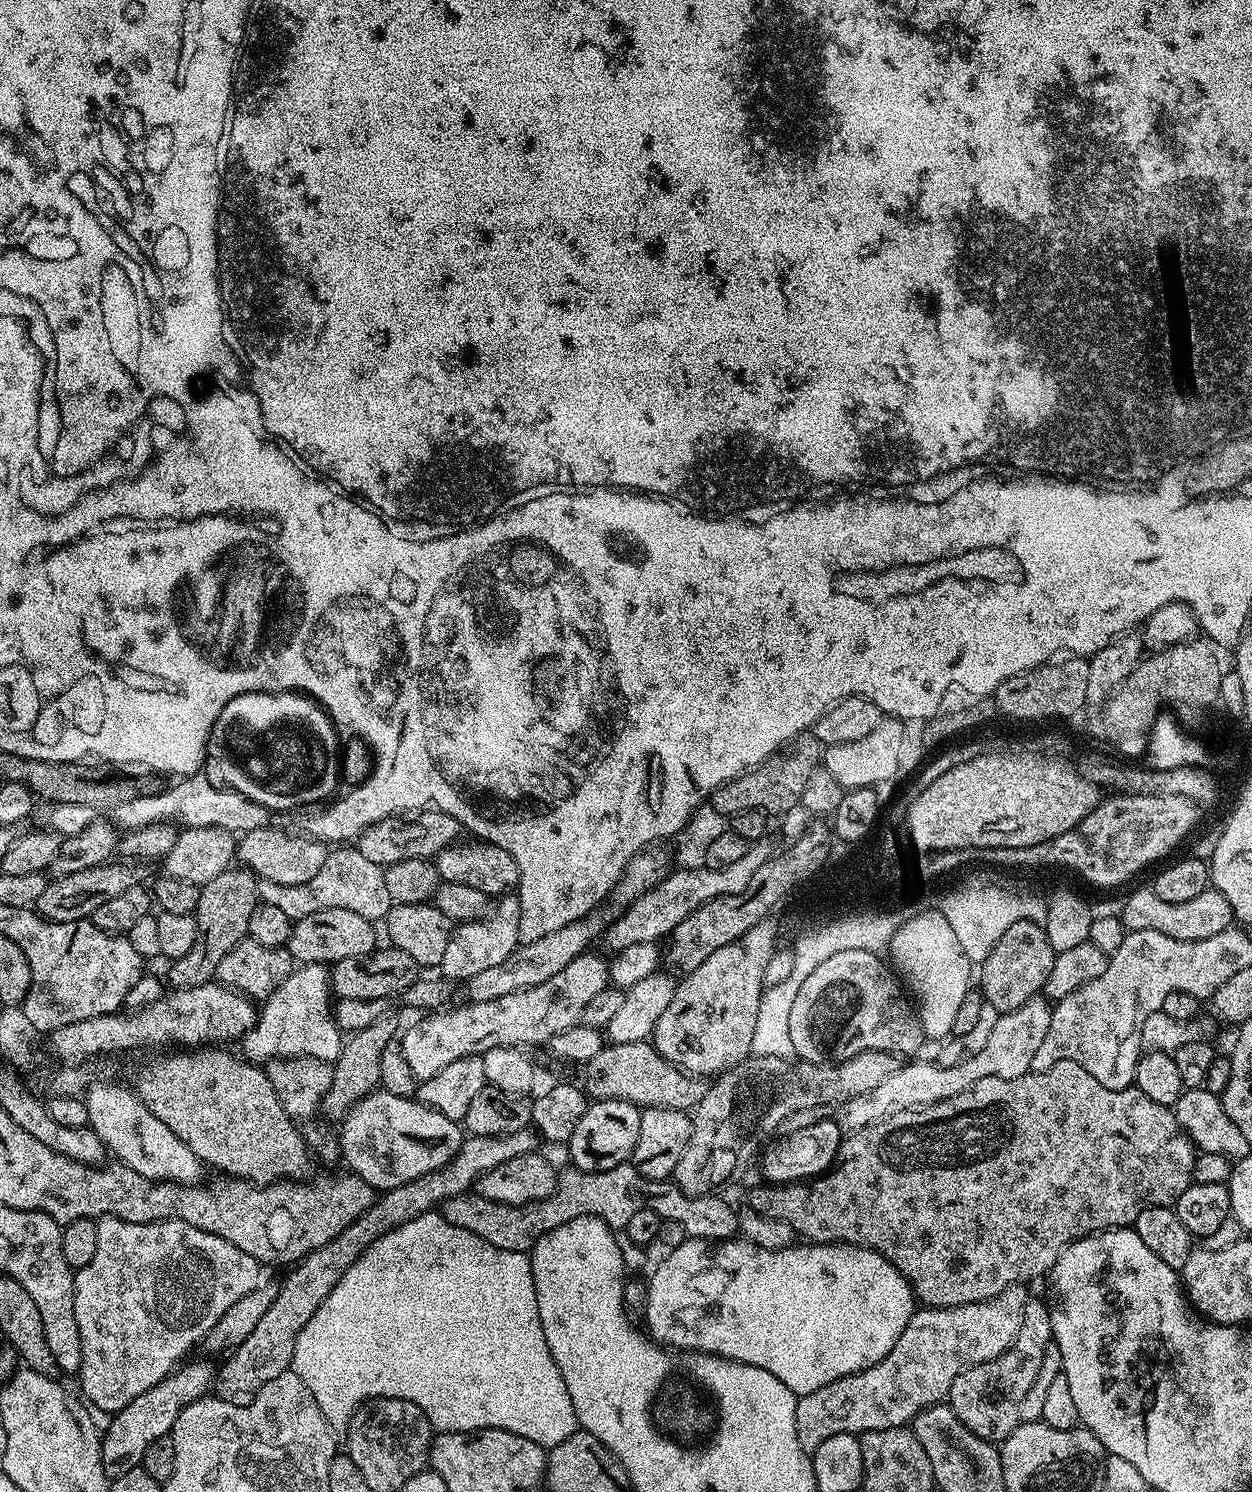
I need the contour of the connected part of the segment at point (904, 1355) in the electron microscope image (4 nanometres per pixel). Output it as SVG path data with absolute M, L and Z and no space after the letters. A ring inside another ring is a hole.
M1011 1284L994 1299L984 1300L981 1304L963 1304L957 1308L924 1306L913 1312L910 1322L906 1322L906 1330L902 1330L898 1342L894 1342L894 1350L890 1350L882 1362L863 1372L838 1378L822 1386L822 1390L814 1390L814 1394L806 1394L797 1399L796 1429L802 1450L811 1454L823 1440L830 1438L830 1434L859 1434L911 1425L921 1410L933 1407L947 1397L954 1378L963 1368L990 1362L1012 1347L1014 1338L1018 1338L1018 1330L1022 1330L1022 1314L1026 1314L1026 1302L1030 1298L1028 1290L1028 1284Z

